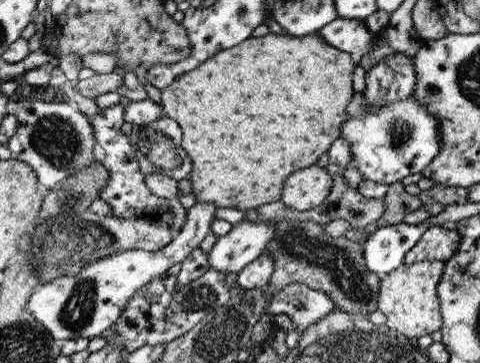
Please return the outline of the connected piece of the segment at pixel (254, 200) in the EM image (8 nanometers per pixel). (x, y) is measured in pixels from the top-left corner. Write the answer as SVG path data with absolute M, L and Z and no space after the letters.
M274 29L268 35L262 37L250 37L238 46L224 52L215 54L212 59L206 60L198 68L190 70L176 78L170 87L162 89L161 107L167 118L180 124L184 136L182 146L192 158L192 172L189 179L192 181L192 193L198 203L210 203L215 208L237 208L243 212L249 208L256 208L261 204L273 203L281 200L284 180L300 168L308 168L318 160L320 154L328 152L330 145L340 137L340 127L346 122L348 112L346 106L350 104L354 96L353 75L356 62L350 53L328 46L328 43L318 32L304 36L304 38L290 38L291 35Z

